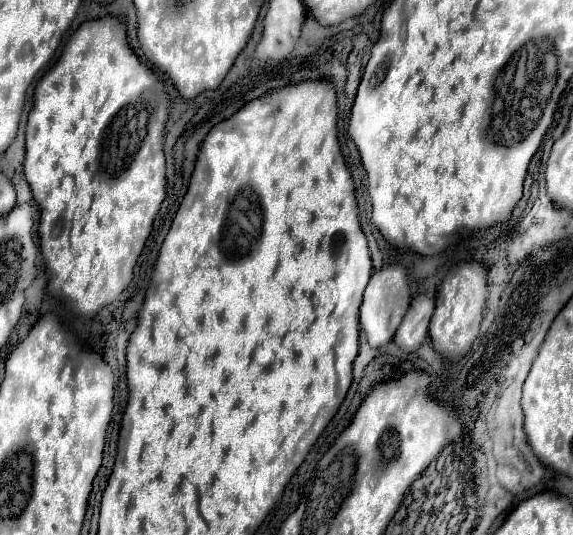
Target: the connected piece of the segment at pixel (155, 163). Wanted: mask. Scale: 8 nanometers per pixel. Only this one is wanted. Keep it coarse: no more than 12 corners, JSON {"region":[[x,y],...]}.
{"region":[[120,18],[42,76],[48,294],[112,304],[166,196],[168,94]]}

